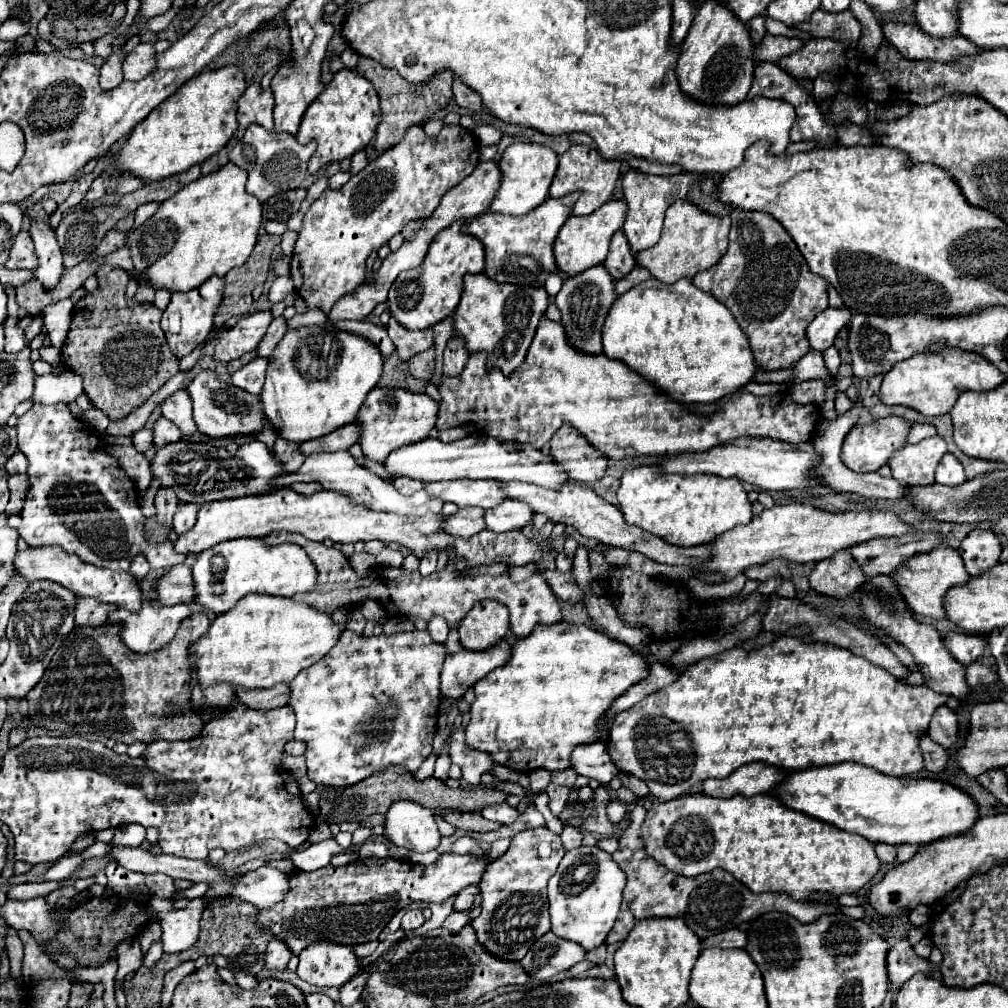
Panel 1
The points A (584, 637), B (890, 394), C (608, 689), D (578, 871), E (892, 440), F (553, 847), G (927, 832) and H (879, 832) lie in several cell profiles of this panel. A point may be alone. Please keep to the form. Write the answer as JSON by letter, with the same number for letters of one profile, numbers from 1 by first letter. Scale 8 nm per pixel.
{"A":1,"B":2,"C":1,"D":3,"E":4,"F":5,"G":6,"H":6}

